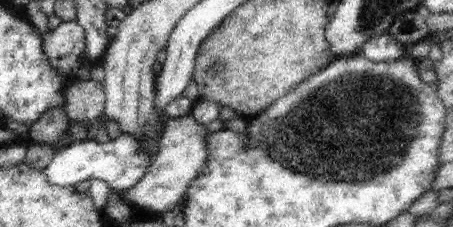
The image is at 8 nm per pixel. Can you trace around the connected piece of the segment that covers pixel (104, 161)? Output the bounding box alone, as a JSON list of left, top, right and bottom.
[45,133,150,193]

